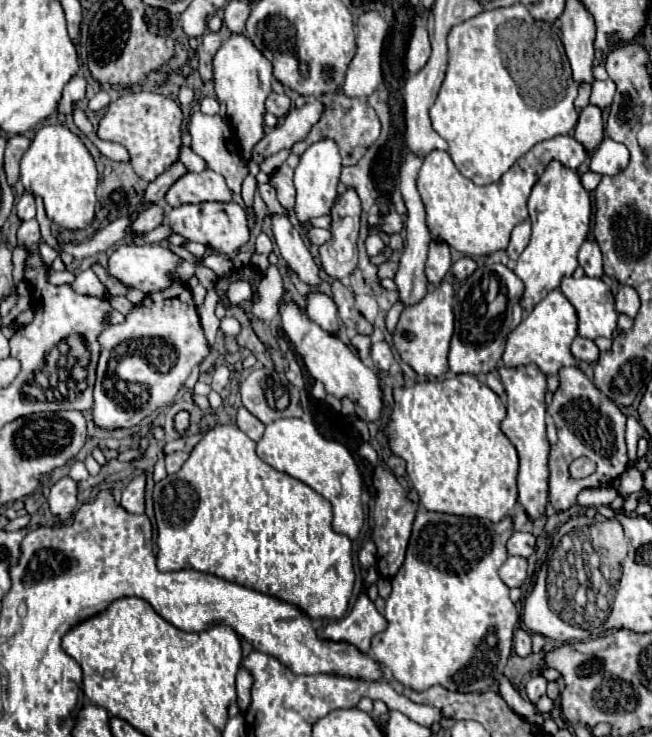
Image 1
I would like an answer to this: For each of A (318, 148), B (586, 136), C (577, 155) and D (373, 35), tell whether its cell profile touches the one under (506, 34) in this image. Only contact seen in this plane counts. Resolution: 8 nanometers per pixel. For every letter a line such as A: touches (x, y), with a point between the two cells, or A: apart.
A: apart
B: touches (575, 124)
C: touches (508, 169)
D: apart

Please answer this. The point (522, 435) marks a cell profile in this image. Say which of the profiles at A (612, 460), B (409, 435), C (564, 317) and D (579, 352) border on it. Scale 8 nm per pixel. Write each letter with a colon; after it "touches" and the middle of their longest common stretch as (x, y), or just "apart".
A: touches (548, 477)
B: touches (514, 448)
C: touches (524, 366)
D: apart

